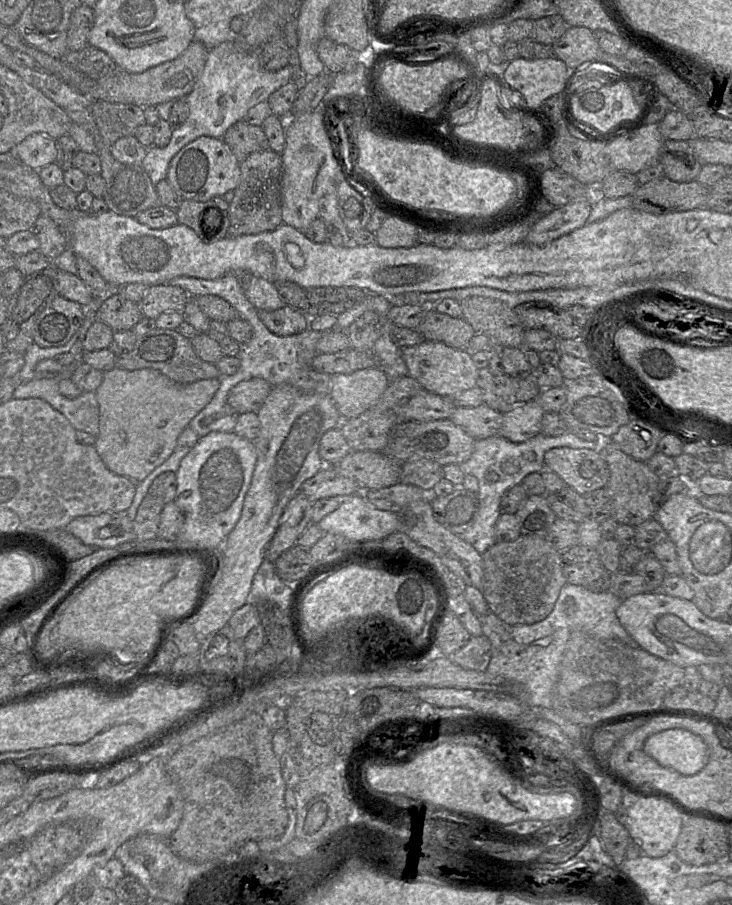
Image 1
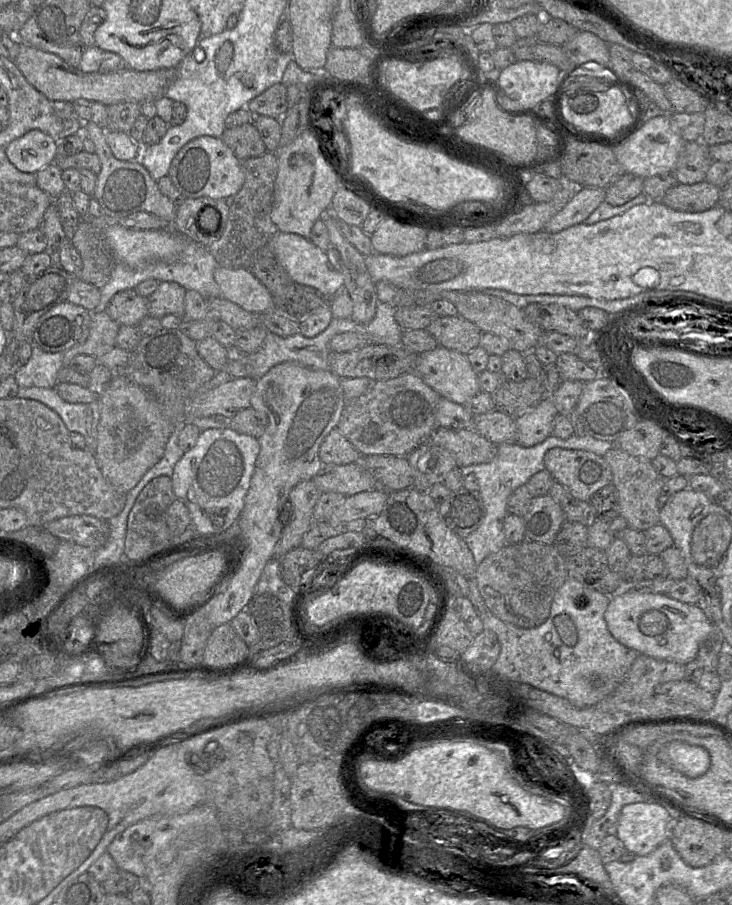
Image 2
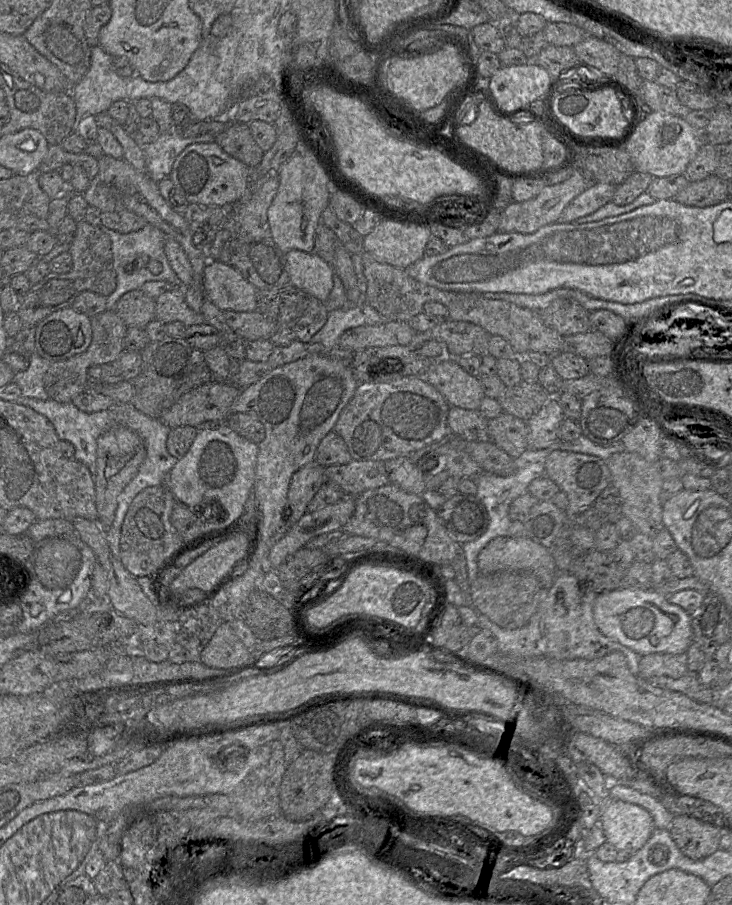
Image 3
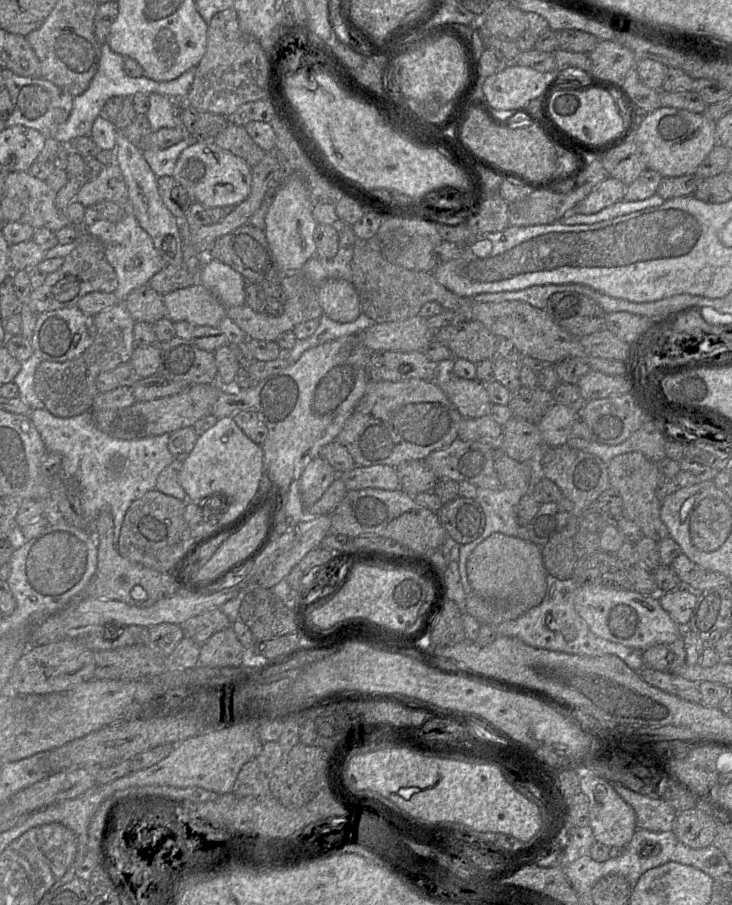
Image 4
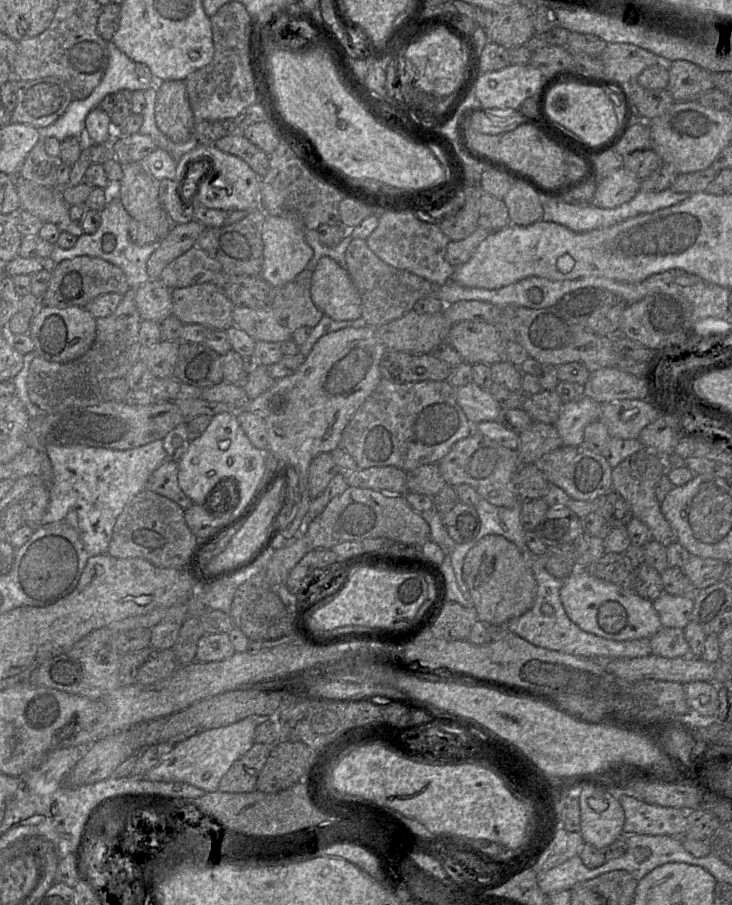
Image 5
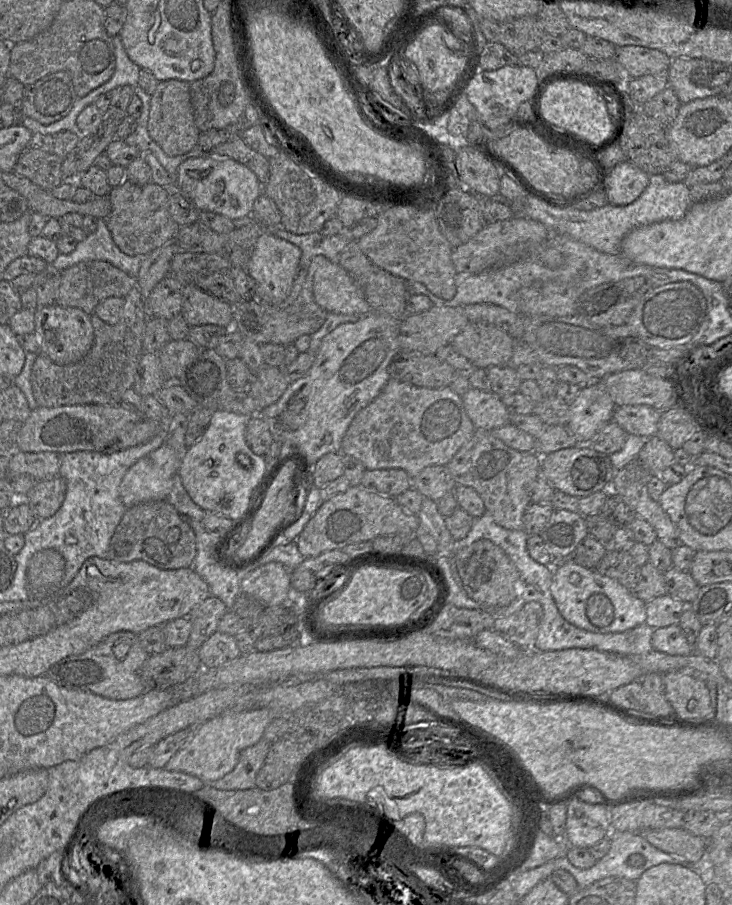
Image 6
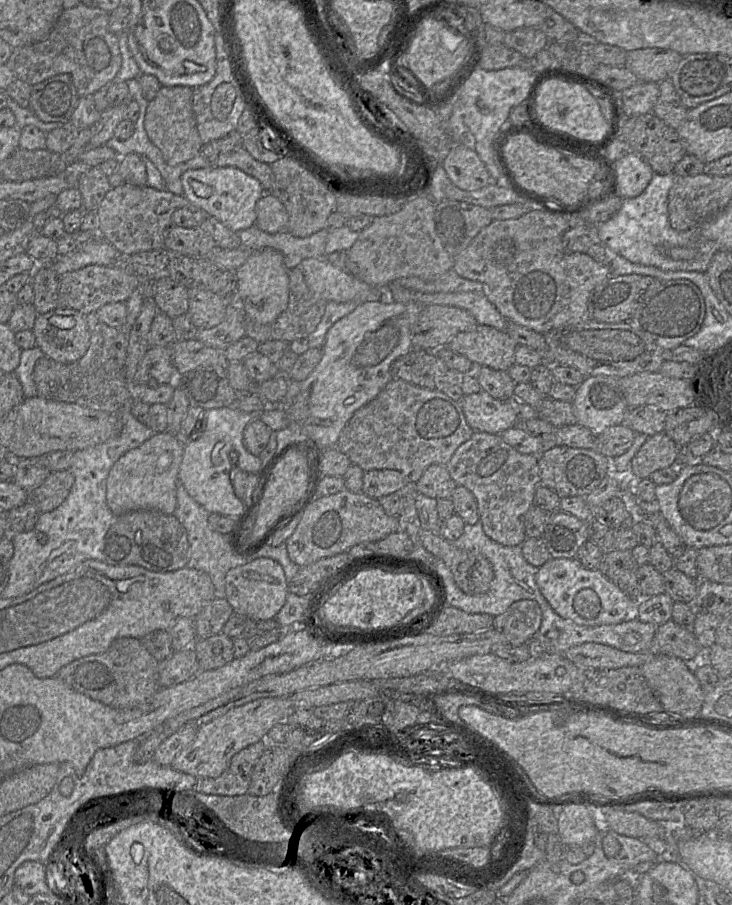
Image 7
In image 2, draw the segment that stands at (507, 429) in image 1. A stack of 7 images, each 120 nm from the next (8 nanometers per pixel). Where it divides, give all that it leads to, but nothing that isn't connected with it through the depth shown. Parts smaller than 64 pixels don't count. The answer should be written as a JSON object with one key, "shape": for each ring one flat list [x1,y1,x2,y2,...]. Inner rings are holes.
{"shape":[[547,395,536,407,515,418,517,426,516,442,523,447,531,447,543,442,553,433,553,421,558,410]]}

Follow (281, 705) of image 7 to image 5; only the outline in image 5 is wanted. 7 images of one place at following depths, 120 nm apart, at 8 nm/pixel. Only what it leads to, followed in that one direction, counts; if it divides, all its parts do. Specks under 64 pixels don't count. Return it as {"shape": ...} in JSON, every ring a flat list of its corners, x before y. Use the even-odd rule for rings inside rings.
{"shape":[[249,716,236,723,200,732,174,745,173,750,158,765,144,775,151,781,185,782,207,793,218,791,222,777,232,764,254,744,254,733,265,716]]}

